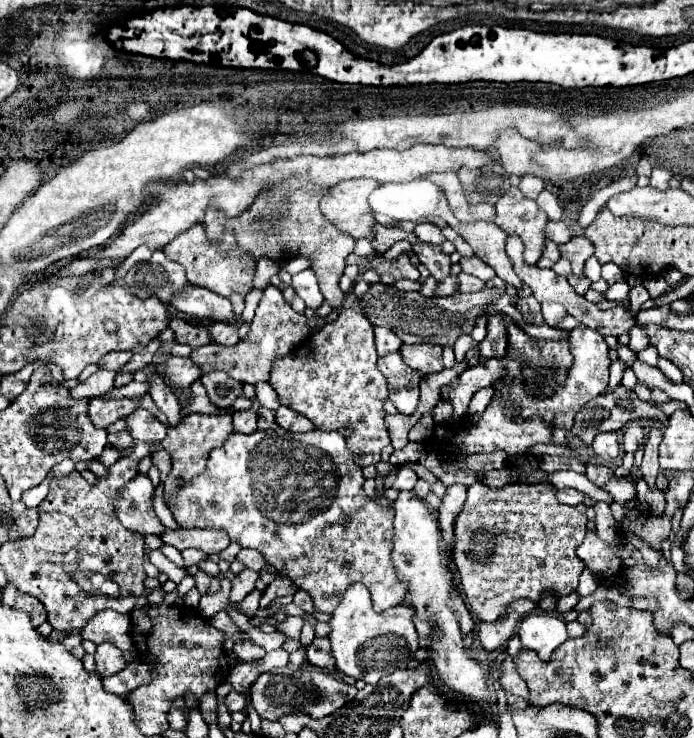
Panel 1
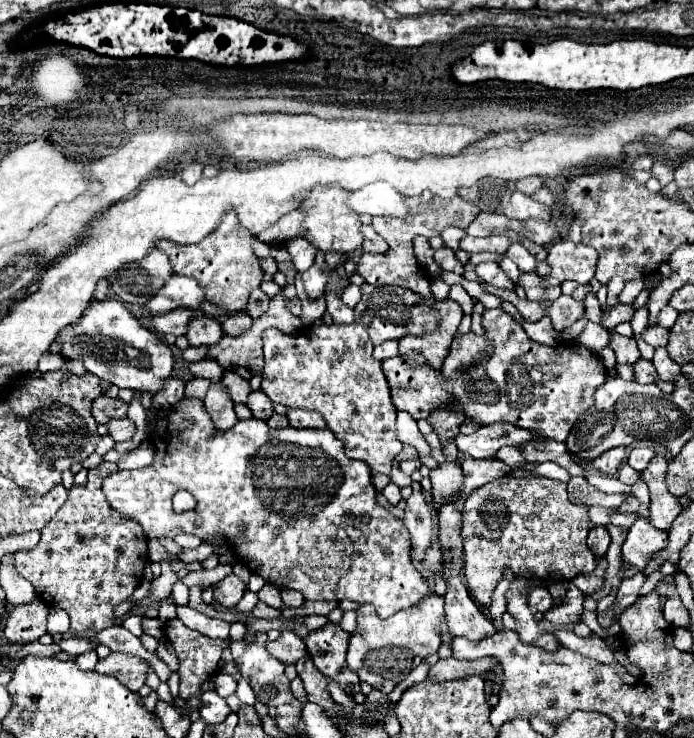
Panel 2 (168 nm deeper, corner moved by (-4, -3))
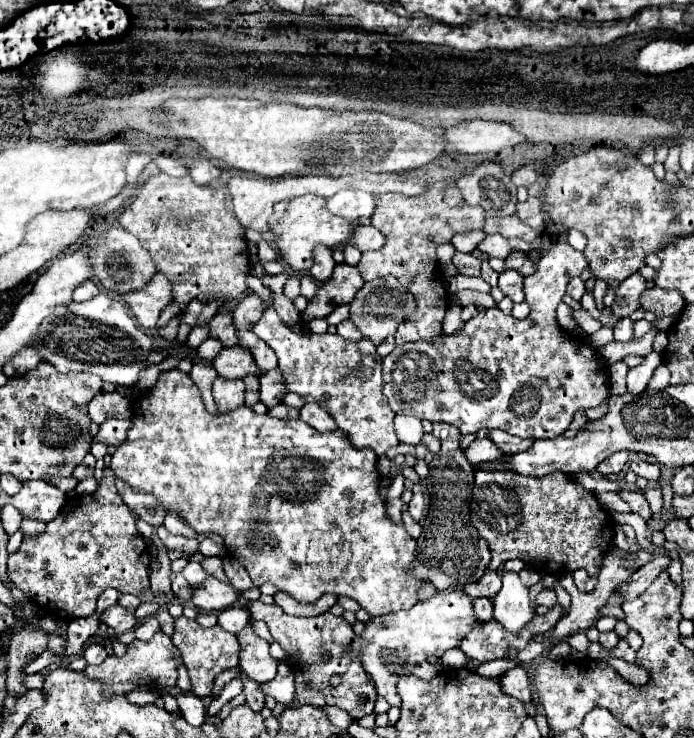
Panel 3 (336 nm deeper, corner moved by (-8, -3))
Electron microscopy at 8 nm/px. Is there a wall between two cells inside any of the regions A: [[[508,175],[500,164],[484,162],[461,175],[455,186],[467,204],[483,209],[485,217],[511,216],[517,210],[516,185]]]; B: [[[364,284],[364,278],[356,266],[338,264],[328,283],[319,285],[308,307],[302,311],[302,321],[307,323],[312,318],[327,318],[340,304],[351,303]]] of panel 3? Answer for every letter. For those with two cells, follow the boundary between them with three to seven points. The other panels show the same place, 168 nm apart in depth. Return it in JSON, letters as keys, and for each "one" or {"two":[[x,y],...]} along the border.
{"A":"one","B":"one"}

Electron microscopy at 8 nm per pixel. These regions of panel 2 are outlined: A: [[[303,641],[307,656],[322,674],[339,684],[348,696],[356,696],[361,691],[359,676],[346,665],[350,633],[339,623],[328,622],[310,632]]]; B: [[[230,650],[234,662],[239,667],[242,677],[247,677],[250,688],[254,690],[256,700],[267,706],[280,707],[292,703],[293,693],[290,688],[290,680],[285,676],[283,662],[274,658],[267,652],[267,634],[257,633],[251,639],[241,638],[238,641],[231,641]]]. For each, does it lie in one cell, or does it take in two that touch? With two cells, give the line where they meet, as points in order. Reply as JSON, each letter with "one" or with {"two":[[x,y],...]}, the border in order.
{"A":"one","B":"one"}

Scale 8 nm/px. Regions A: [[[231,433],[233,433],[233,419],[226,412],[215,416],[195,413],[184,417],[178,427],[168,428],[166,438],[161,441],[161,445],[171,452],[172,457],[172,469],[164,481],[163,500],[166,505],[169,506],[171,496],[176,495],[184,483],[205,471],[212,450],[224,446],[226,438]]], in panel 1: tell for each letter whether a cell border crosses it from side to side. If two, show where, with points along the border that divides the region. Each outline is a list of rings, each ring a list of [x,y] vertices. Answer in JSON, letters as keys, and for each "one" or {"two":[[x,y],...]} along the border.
{"A":"one"}

